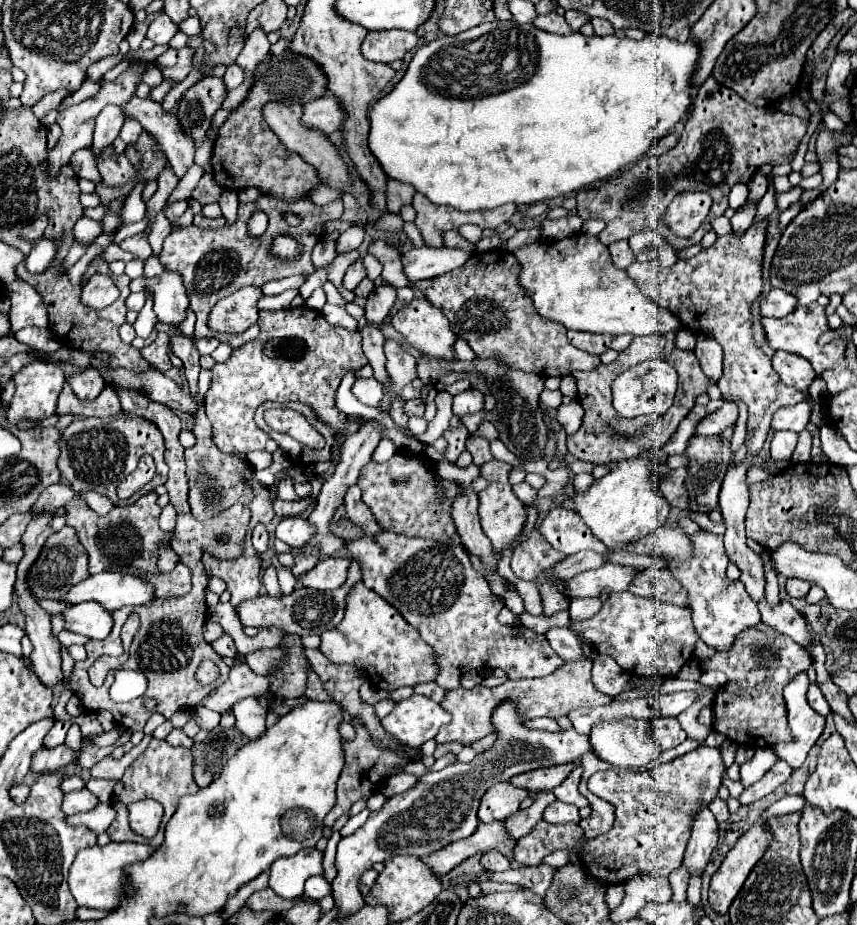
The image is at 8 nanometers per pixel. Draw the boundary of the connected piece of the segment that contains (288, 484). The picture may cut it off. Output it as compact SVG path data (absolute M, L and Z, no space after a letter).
M282 475L278 481L278 497L288 501L298 501L298 495L294 493L294 479L290 475Z

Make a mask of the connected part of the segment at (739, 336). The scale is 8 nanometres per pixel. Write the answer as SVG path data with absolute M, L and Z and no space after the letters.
M766 221L754 223L742 237L734 233L716 239L708 249L702 249L690 259L682 259L672 267L658 267L654 263L632 263L628 275L658 307L670 309L682 325L692 331L710 329L724 349L724 373L720 391L726 399L742 399L748 405L748 433L744 445L750 453L764 447L772 415L780 407L796 405L806 399L806 393L786 387L772 369L770 359L752 343L752 315L750 305L762 293L762 249L764 249Z

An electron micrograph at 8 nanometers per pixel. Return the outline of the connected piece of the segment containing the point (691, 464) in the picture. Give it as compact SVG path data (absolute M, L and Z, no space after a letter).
M692 437L684 457L688 457L688 477L686 477L686 489L688 489L688 505L690 511L696 513L710 513L718 507L718 493L722 487L722 479L728 469L730 461L730 443L722 437Z

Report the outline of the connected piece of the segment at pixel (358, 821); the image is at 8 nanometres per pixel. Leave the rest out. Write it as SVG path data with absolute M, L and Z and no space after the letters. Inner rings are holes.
M364 809L362 813L358 813L358 815L350 817L350 819L348 819L348 823L340 829L340 835L342 835L342 837L346 837L346 835L354 833L354 831L356 831L356 829L358 829L366 819L368 819L368 815L370 815L370 811L368 811L368 809Z

